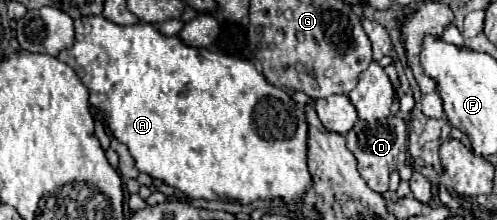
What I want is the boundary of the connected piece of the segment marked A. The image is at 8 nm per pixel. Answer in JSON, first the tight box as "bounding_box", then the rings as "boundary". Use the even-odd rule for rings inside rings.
{"bounding_box":[58,16,312,204],"boundary":[[[82,16],[74,20],[74,44],[72,48],[66,48],[58,54],[62,62],[72,66],[76,74],[80,74],[80,80],[84,86],[90,90],[90,106],[96,108],[108,126],[108,130],[114,134],[116,140],[128,146],[130,156],[136,162],[136,168],[154,180],[162,180],[168,186],[174,186],[176,190],[184,192],[190,198],[204,198],[204,200],[236,200],[240,204],[250,204],[252,200],[258,198],[284,198],[286,202],[298,200],[304,196],[306,188],[312,184],[312,178],[308,174],[306,166],[306,120],[304,120],[304,110],[302,106],[294,106],[294,100],[278,86],[272,86],[252,62],[220,54],[220,52],[210,52],[208,48],[192,48],[184,44],[178,36],[164,36],[158,32],[154,24],[132,24],[132,26],[118,26],[110,22],[104,16]]]}

